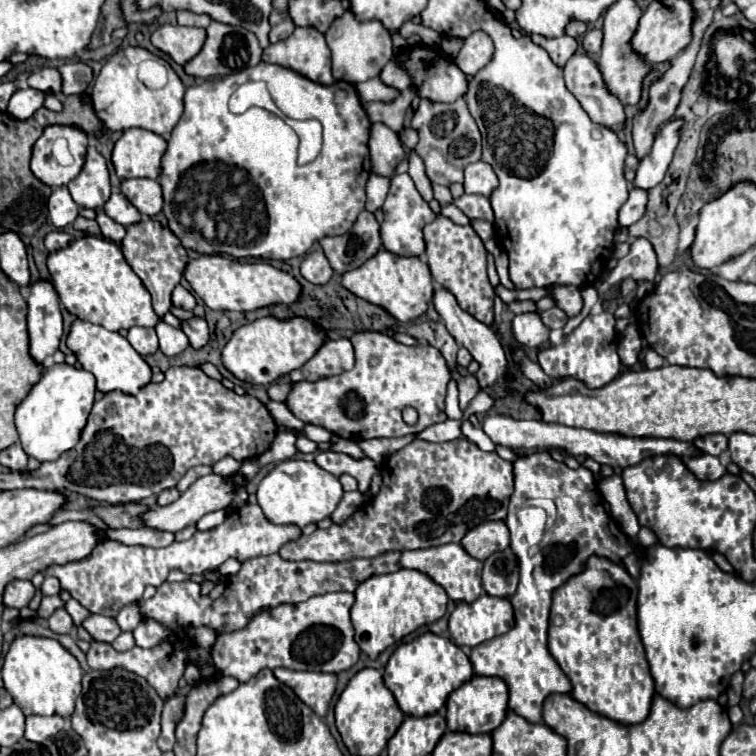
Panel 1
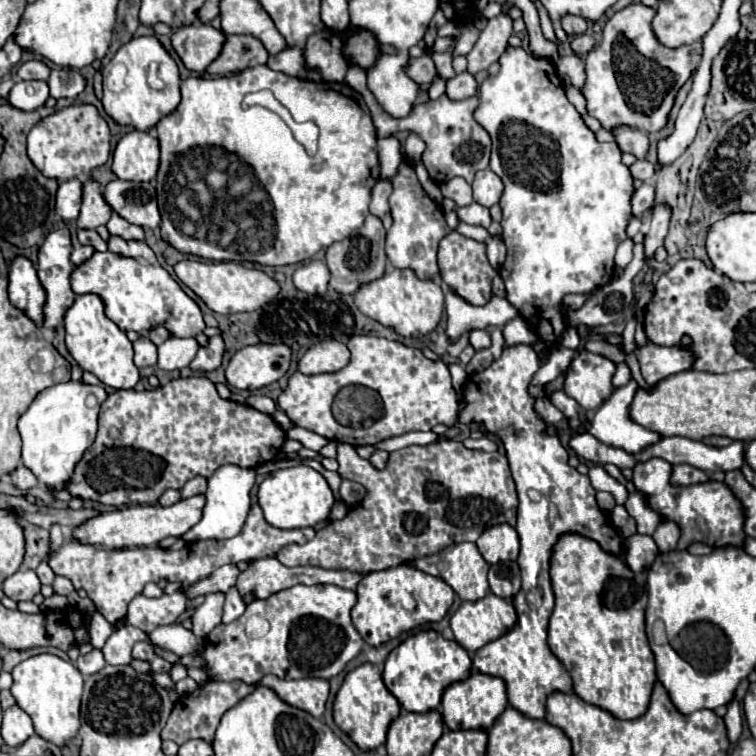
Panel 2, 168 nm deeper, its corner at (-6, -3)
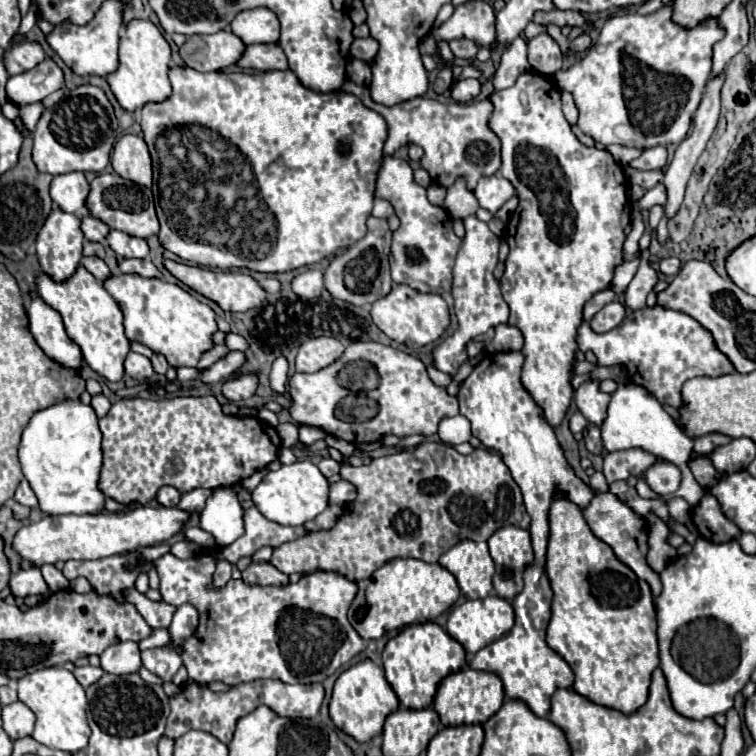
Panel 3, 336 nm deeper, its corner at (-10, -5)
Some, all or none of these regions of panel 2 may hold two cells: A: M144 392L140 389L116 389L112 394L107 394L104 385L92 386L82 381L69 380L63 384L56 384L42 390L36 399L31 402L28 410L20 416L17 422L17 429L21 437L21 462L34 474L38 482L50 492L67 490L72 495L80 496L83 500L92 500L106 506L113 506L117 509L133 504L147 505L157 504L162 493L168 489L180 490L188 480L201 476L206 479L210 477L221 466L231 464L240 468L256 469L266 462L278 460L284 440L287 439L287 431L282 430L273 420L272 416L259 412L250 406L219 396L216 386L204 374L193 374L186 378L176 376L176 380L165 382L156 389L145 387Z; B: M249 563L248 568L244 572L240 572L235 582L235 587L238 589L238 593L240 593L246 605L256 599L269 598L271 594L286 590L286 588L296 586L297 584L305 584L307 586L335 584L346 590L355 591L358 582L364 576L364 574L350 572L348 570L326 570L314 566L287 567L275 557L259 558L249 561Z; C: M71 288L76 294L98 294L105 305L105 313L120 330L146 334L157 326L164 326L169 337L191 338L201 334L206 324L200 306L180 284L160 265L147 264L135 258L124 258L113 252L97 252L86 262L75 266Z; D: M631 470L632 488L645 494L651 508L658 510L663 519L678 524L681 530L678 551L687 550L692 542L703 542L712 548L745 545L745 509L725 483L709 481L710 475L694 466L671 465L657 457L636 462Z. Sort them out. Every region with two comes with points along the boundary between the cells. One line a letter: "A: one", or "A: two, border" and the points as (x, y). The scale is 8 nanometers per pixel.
A: two, border (108, 394), (100, 405), (95, 438), (74, 466), (71, 480), (66, 486), (67, 489)
B: one
C: one
D: two, border (671, 465), (669, 480), (674, 485), (679, 487), (681, 485), (708, 481)

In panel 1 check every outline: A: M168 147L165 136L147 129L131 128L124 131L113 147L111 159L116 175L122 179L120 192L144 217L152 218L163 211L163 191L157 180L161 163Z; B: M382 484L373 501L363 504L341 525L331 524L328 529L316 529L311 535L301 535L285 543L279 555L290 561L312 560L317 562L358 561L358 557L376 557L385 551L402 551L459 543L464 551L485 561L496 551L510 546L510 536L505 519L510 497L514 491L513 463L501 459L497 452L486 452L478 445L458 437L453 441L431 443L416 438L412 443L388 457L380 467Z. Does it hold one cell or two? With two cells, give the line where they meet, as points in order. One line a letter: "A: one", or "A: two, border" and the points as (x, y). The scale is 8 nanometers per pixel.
A: two, border (122, 180), (131, 177), (147, 177), (156, 180)
B: two, border (504, 520), (483, 520), (478, 525), (473, 526), (459, 542)

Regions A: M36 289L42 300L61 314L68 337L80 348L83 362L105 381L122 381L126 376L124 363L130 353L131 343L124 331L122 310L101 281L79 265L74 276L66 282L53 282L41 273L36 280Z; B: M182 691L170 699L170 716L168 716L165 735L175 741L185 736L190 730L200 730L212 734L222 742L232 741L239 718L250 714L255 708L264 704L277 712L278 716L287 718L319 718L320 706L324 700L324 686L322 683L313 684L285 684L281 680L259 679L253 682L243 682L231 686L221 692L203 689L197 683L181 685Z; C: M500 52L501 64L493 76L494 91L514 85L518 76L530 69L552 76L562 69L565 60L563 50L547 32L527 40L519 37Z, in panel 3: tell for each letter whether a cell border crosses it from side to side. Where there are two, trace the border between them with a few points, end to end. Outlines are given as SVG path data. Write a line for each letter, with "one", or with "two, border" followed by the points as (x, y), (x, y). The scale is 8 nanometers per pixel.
A: one
B: one
C: two, border (526, 40), (526, 59), (531, 68)

